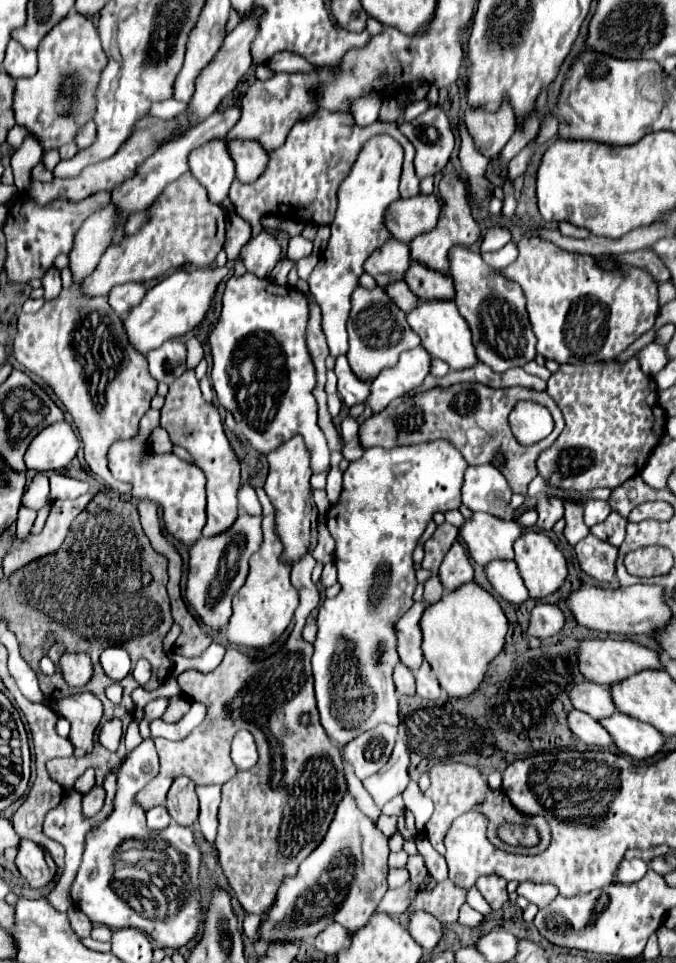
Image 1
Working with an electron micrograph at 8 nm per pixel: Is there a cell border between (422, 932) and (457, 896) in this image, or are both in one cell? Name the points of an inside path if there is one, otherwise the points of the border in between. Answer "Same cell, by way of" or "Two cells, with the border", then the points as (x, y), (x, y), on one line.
Two cells, with the border (409, 928), (411, 916), (417, 912), (430, 913), (430, 915), (436, 917), (438, 921), (441, 921), (441, 924), (443, 924), (445, 928)

